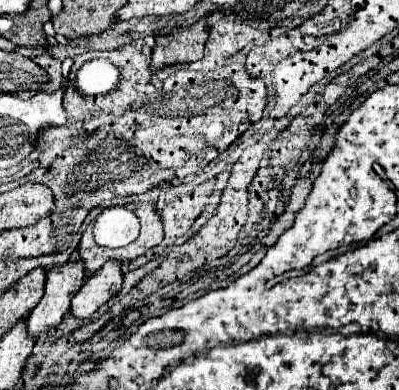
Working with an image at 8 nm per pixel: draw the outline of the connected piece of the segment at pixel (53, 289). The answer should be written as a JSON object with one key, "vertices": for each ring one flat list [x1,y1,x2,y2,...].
{"vertices":[[69,260,47,272,45,294,41,302,31,310,27,328,31,336,39,336,41,330,57,326,69,312,71,298,85,282,85,264,81,260]]}

